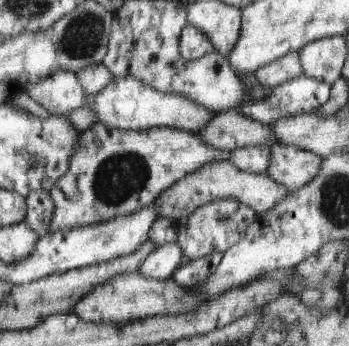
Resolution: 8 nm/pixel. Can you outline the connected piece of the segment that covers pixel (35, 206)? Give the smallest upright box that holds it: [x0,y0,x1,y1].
[24,190,55,236]

